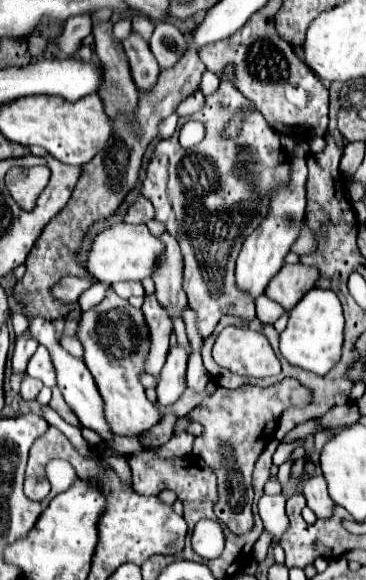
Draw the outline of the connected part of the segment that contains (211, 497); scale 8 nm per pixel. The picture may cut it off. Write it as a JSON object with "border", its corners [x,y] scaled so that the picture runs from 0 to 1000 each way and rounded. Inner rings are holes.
{"border":[[[388,778],[366,788],[350,788],[350,798],[361,805],[361,843],[377,853],[432,853],[443,843],[464,843],[481,850],[481,857],[503,871],[503,895],[514,898],[514,912],[530,912],[530,905],[546,895],[593,897],[579,874],[596,860],[596,833],[585,812],[546,791],[546,788],[492,788],[492,791],[437,791],[415,788],[404,778]]]}

